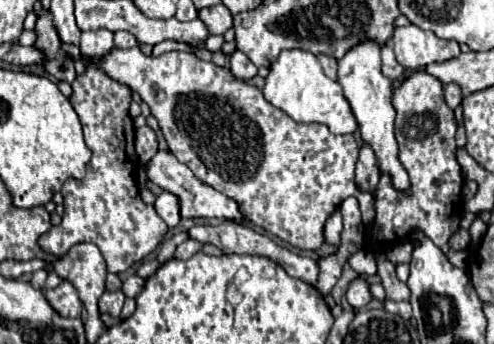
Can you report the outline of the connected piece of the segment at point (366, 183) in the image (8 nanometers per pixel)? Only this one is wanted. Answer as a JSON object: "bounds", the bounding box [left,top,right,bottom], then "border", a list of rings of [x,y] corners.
{"bounds":[355,145,379,195],"border":[[[365,145],[359,151],[359,161],[357,161],[357,169],[355,169],[355,183],[357,183],[359,191],[367,191],[367,193],[375,195],[375,189],[379,183],[377,161],[375,161],[373,151]]]}

